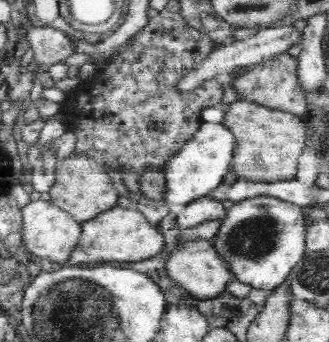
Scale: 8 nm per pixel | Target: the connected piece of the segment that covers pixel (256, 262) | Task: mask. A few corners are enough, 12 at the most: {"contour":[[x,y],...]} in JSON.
{"contour":[[299,205],[229,208],[211,244],[233,278],[270,292],[306,251]]}

